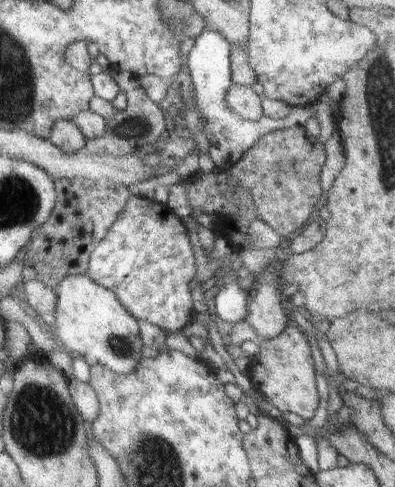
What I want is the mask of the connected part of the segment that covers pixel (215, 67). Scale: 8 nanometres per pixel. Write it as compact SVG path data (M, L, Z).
M208 27L204 33L195 37L194 45L188 55L188 69L191 71L192 83L195 91L195 107L199 111L203 128L200 132L205 134L206 146L210 159L218 169L228 169L235 164L245 151L248 151L256 141L274 130L282 130L291 126L303 125L310 117L315 116L316 103L304 107L291 107L290 113L284 119L272 119L262 116L256 123L237 116L229 108L225 95L233 84L231 80L231 45L221 33Z

